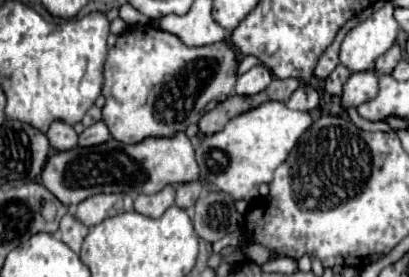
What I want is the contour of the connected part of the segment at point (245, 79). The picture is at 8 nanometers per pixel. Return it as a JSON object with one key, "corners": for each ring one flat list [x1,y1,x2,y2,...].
{"corners":[[255,65,247,73,239,75,237,85,235,85,235,93,245,95,245,97,255,95,255,93,263,91,271,83,271,79,273,79,273,75,265,65]]}

